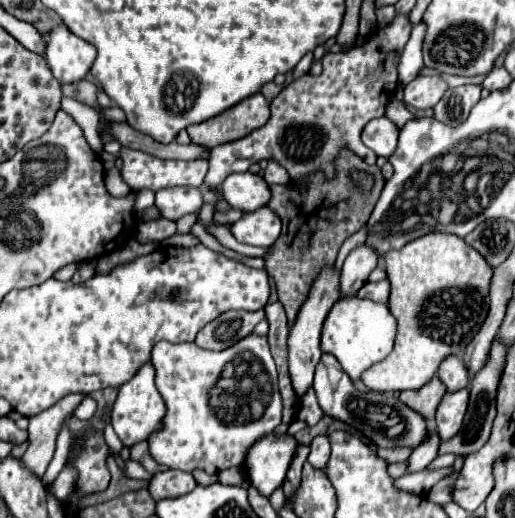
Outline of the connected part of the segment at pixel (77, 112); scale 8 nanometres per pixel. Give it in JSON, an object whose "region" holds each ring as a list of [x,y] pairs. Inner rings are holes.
{"region":[[[66,96],[62,98],[60,108],[62,108],[66,114],[70,114],[70,116],[74,118],[74,122],[82,128],[82,132],[84,132],[86,142],[90,144],[90,148],[92,148],[96,154],[102,154],[102,152],[104,152],[104,144],[102,144],[102,138],[100,138],[100,132],[98,132],[98,114],[94,114],[92,108],[82,106],[82,104],[76,102],[76,100],[68,100]]]}

